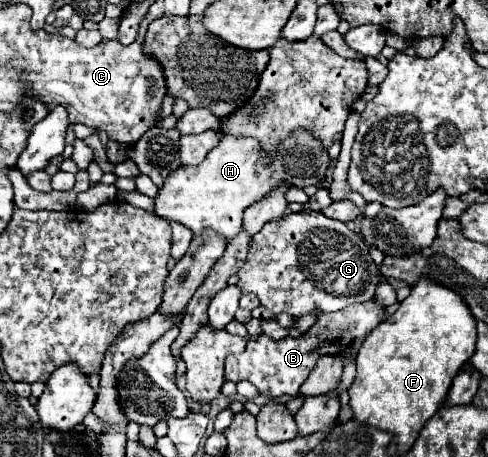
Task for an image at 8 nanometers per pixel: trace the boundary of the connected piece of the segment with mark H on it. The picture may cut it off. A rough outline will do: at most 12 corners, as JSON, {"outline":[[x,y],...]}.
{"outline":[[296,132],[266,162],[258,140],[222,136],[178,166],[154,212],[232,240],[244,210],[282,180],[316,186],[328,154]]}

